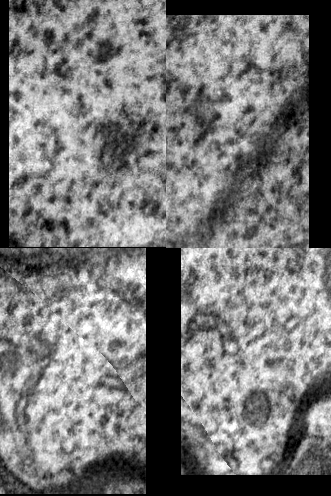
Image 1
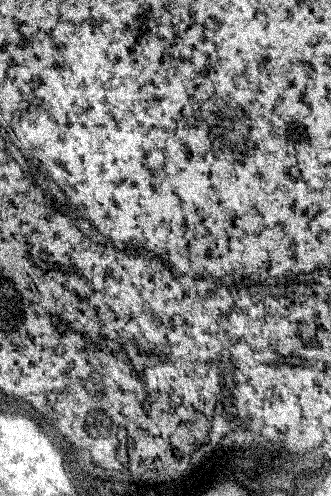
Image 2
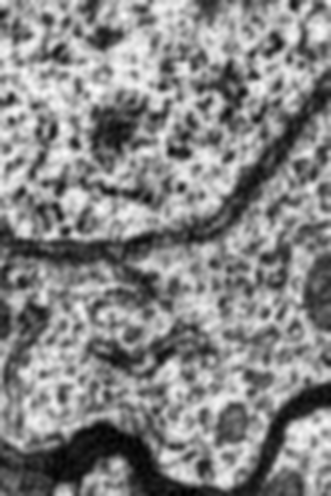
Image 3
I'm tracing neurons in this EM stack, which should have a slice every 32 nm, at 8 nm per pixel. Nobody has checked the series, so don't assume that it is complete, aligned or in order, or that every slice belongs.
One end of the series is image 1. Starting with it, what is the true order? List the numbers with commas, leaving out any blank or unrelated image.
1, 3, 2

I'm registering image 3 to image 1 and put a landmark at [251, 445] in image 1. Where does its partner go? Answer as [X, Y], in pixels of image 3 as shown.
[226, 457]

